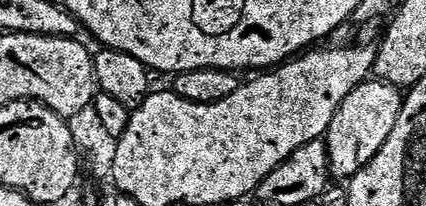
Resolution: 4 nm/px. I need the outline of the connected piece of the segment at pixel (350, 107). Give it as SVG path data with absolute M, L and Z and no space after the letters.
M368 80L360 84L347 96L332 118L331 126L325 135L329 172L334 179L339 178L341 180L338 181L347 182L369 164L394 130L403 104L400 89L378 80Z

